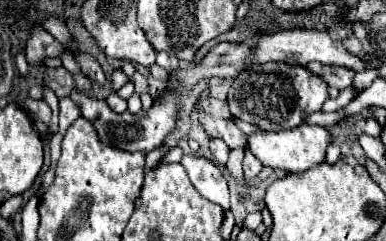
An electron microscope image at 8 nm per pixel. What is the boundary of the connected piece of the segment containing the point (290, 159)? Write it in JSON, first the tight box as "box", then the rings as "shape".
{"box":[247,125,333,173],"shape":[[[299,125],[289,131],[277,131],[277,133],[257,133],[247,137],[247,147],[253,151],[253,155],[265,165],[273,169],[285,169],[289,173],[303,173],[311,167],[317,167],[325,161],[325,153],[329,143],[333,141],[331,133],[325,127],[319,125]]]}

